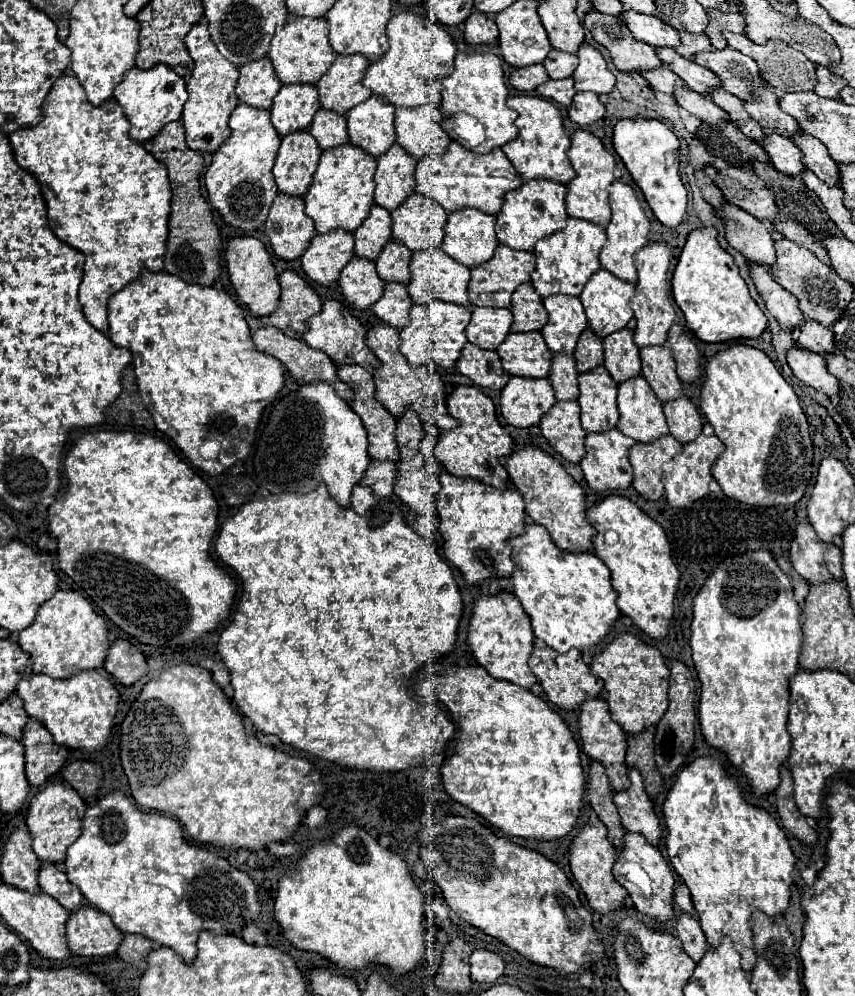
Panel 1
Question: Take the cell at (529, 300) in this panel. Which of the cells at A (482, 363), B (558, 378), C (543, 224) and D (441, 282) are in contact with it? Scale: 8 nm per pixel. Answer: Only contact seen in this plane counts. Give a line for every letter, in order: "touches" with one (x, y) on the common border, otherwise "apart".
A: apart
B: apart
C: apart
D: apart

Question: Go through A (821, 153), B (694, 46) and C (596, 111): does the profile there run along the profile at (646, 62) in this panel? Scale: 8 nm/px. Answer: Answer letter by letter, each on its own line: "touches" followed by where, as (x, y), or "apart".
A: apart
B: apart
C: apart

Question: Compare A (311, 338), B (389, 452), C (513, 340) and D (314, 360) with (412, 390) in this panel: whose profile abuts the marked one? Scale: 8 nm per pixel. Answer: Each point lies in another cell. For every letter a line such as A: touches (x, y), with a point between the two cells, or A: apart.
A: touches (371, 350)
B: touches (377, 399)
C: apart
D: apart

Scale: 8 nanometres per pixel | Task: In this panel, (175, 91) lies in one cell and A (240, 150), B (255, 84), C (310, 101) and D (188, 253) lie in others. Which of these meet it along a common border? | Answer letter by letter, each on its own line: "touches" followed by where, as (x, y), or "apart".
A: apart
B: apart
C: apart
D: touches (163, 125)

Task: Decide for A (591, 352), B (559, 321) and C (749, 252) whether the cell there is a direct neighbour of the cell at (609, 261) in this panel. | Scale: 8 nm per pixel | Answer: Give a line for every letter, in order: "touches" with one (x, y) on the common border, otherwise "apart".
A: apart
B: apart
C: apart

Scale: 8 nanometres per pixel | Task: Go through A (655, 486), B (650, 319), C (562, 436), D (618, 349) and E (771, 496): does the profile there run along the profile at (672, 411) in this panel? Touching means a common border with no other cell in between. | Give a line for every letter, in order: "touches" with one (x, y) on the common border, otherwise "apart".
A: touches (675, 437)
B: apart
C: apart
D: apart
E: touches (700, 412)

